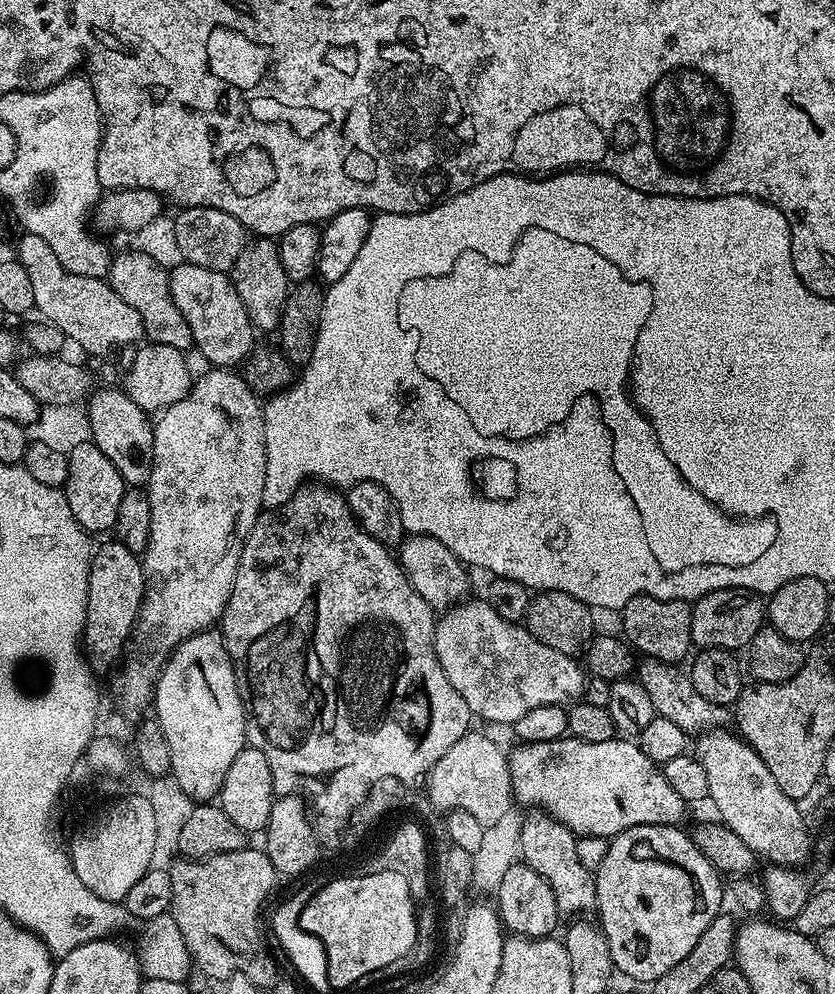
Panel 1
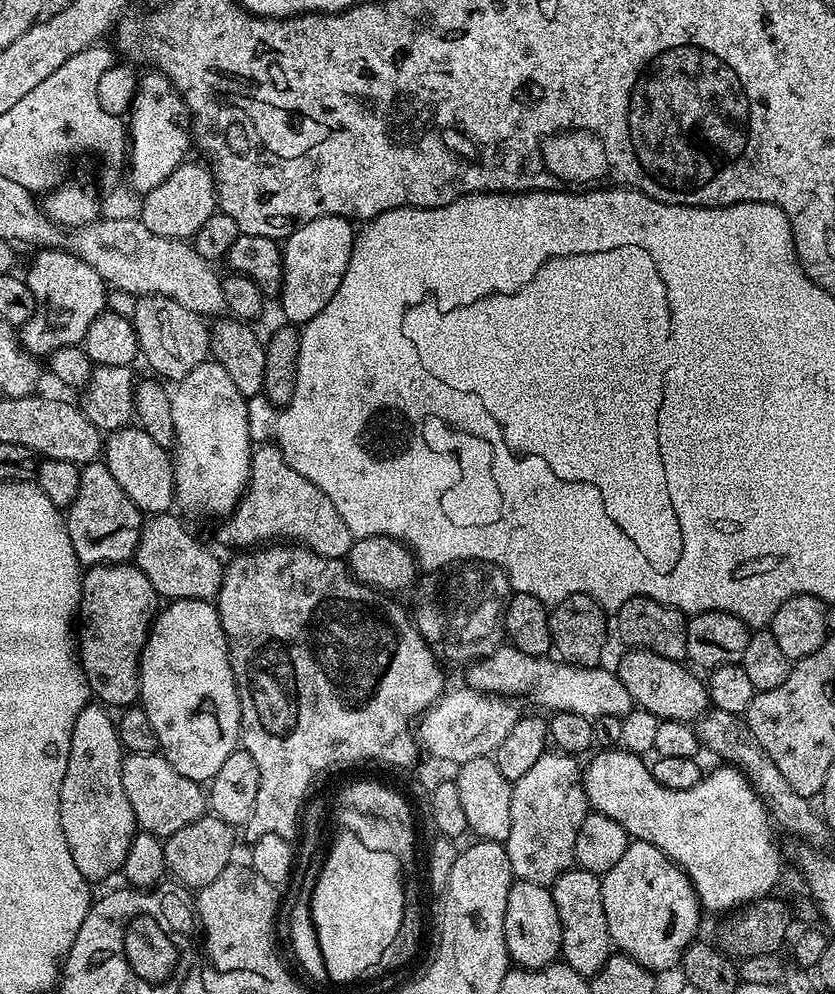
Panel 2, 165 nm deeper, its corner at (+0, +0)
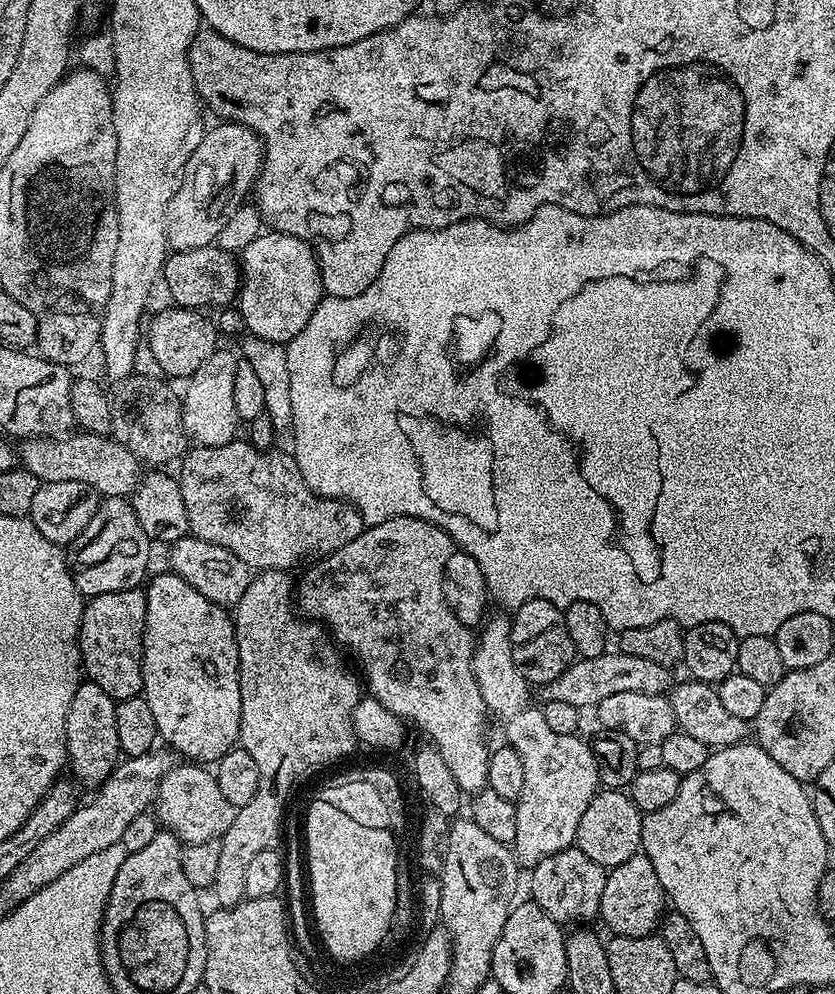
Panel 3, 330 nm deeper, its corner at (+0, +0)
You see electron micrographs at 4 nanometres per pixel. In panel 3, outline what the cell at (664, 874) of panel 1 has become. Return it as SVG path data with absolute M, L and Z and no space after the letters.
M646 854L626 858L622 866L607 869L606 886L602 890L602 906L599 919L618 936L651 936L657 931L666 912L666 897L654 866Z

